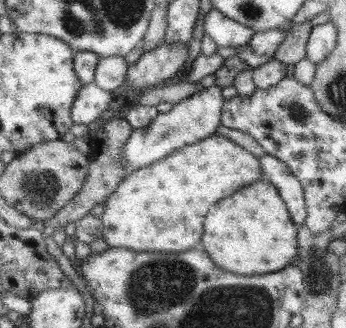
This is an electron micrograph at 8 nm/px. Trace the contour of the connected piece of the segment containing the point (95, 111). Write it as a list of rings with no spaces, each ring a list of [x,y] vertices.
[[[96,82],[87,84],[79,93],[78,100],[75,101],[72,110],[74,122],[84,125],[93,124],[111,108],[111,102],[113,102],[111,92],[101,88]]]

